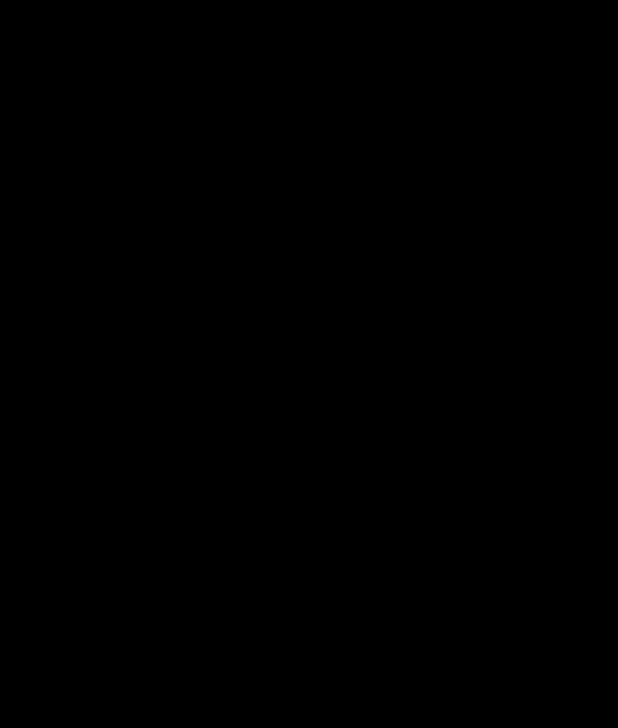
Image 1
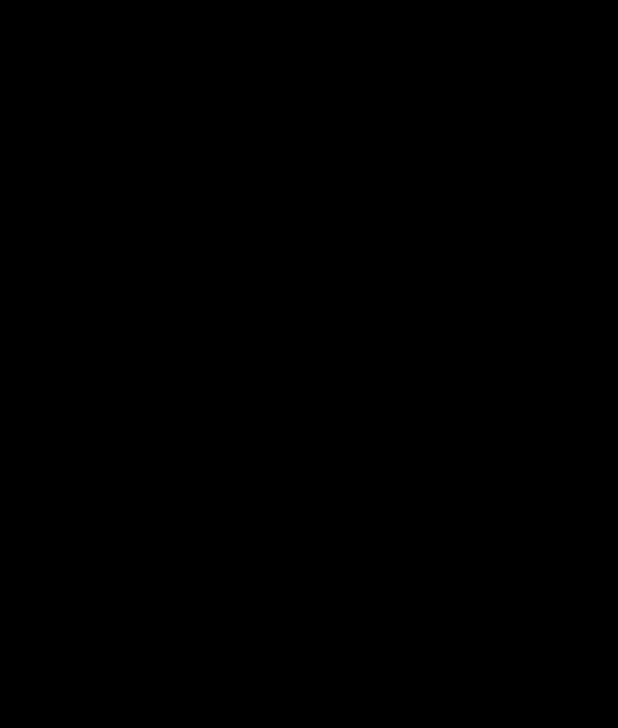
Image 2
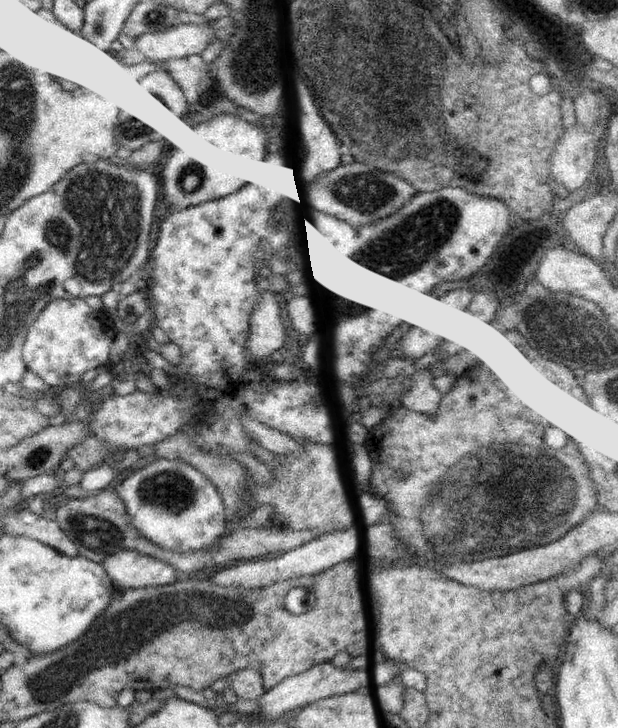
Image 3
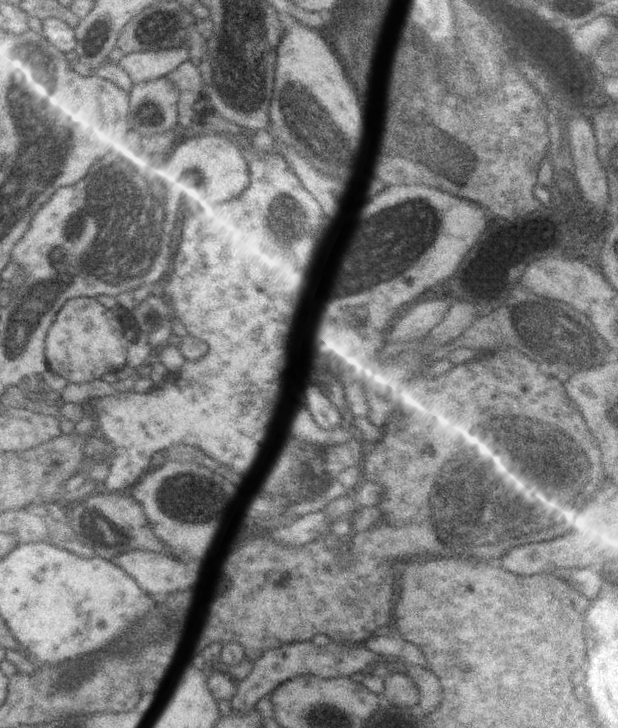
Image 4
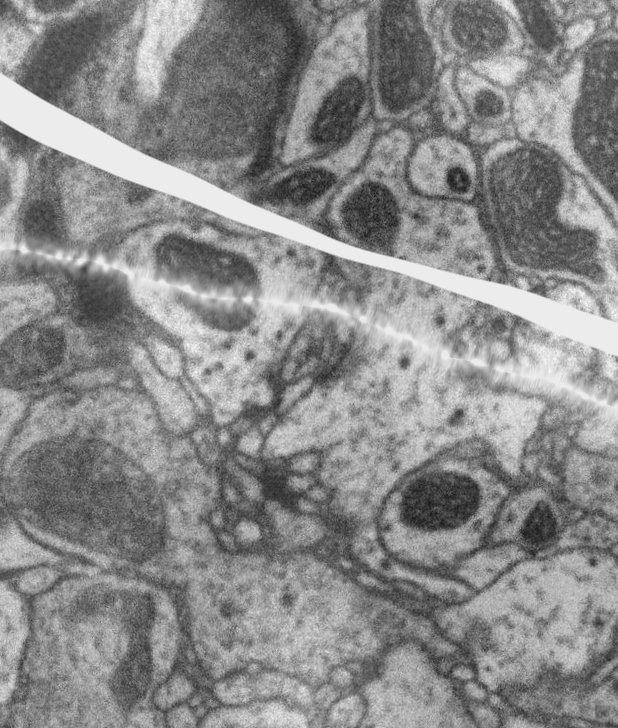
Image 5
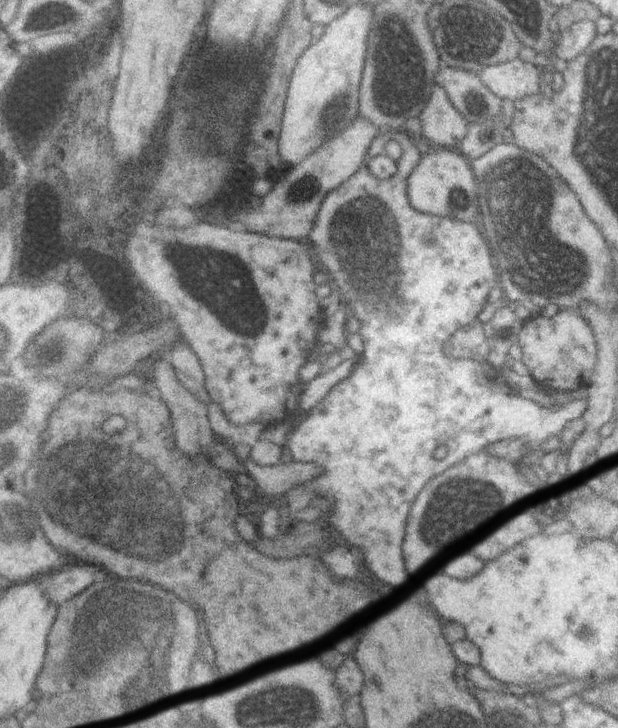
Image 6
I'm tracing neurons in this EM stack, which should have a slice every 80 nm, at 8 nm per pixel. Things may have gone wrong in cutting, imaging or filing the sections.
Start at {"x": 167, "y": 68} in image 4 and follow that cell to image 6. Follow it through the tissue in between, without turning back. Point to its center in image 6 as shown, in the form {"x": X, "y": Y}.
{"x": 512, "y": 80}

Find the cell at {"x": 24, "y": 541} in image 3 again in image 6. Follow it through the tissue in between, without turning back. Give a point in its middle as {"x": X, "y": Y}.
{"x": 554, "y": 605}

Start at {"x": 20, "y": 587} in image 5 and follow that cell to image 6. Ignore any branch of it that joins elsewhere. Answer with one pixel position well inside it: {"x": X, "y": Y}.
{"x": 59, "y": 587}

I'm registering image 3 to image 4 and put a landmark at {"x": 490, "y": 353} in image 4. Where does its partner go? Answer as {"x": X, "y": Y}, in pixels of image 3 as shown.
{"x": 485, "y": 376}

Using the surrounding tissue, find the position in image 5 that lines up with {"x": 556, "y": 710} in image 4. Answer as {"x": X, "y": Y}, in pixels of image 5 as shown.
{"x": 49, "y": 709}

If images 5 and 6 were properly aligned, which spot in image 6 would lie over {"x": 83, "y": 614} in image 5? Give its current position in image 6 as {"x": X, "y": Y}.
{"x": 99, "y": 623}

